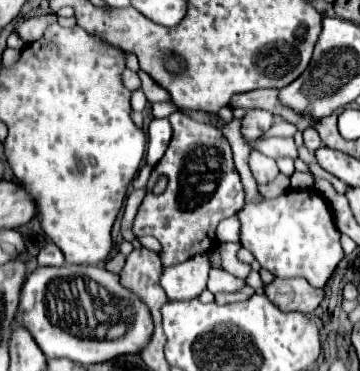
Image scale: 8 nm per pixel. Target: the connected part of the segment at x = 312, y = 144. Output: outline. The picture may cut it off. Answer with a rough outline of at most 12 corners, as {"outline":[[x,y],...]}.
{"outline":[[313,128],[303,132],[309,152],[321,148],[321,138]]}

